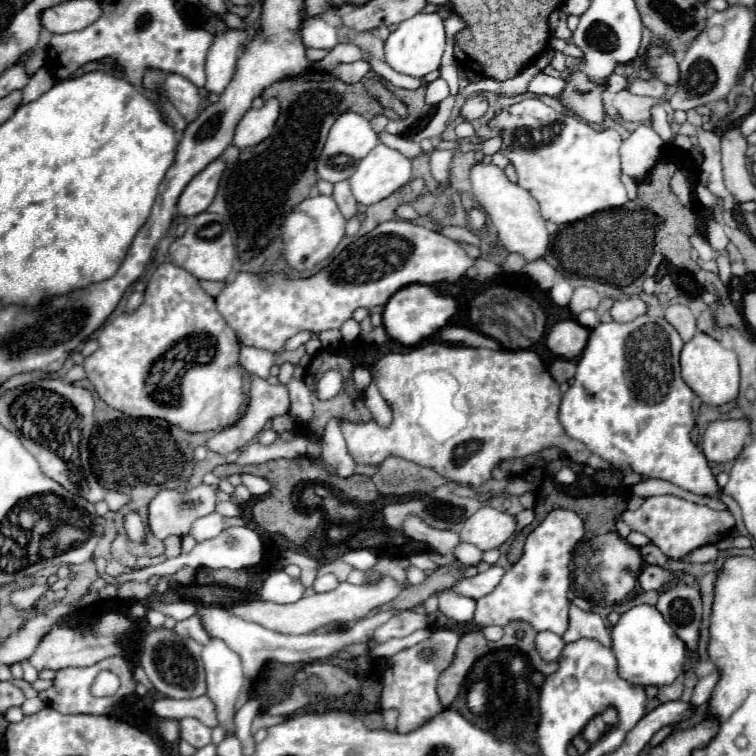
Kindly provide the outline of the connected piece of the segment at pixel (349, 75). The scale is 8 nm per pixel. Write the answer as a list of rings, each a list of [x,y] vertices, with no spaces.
[[[355,61],[355,63],[341,63],[341,65],[335,65],[331,69],[331,75],[345,81],[345,83],[357,83],[361,81],[367,73],[371,71],[371,63],[369,61]]]

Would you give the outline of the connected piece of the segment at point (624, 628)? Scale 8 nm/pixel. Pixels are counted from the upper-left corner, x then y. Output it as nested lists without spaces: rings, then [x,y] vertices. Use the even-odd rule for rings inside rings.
[[[637,605],[621,615],[619,623],[611,629],[613,647],[621,677],[641,687],[671,685],[685,671],[685,645],[677,633],[665,623],[663,615],[651,605]]]

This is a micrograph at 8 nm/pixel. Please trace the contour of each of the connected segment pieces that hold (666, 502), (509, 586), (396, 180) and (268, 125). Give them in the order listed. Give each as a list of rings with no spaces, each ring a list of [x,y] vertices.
[[[673,495],[647,497],[641,509],[625,511],[621,515],[621,521],[625,521],[633,531],[645,533],[673,561],[685,559],[687,555],[691,555],[695,549],[703,545],[717,543],[719,539],[727,537],[735,525],[735,521],[723,521],[723,511],[719,517],[719,511],[713,511],[703,505],[687,503],[685,499],[679,499]]]
[[[565,509],[551,511],[545,521],[527,537],[523,557],[505,573],[493,593],[477,601],[475,623],[481,627],[505,627],[511,621],[525,621],[535,631],[553,631],[557,635],[563,635],[569,627],[571,607],[571,601],[567,599],[571,587],[569,563],[583,535],[583,521],[577,513]]]
[[[379,143],[365,159],[361,159],[349,185],[361,205],[373,205],[403,187],[409,179],[411,161],[399,151]]]
[[[269,99],[261,109],[249,109],[235,129],[233,145],[239,149],[245,149],[265,141],[271,135],[277,117],[279,117],[277,99]]]

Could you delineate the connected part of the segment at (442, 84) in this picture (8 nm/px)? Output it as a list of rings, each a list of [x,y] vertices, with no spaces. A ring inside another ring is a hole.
[[[435,79],[427,85],[427,93],[425,93],[425,103],[429,107],[441,103],[445,97],[449,97],[449,87],[447,87],[447,81],[445,79]]]

